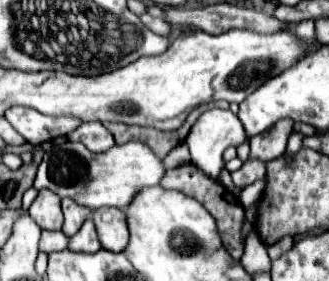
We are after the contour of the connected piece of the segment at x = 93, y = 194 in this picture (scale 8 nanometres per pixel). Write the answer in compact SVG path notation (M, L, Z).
M127 141L123 145L113 145L105 153L93 153L83 143L55 143L45 151L39 165L35 187L51 189L59 197L71 197L79 205L89 209L117 207L125 209L133 203L143 187L155 187L165 177L163 161L145 145L143 141Z

